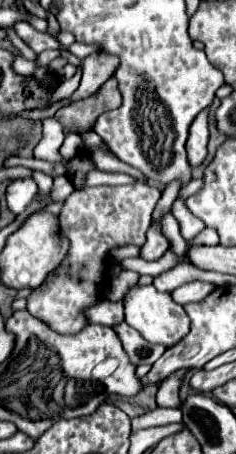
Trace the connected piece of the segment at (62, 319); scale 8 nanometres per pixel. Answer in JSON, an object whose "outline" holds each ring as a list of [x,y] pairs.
{"outline":[[[145,182],[75,190],[61,210],[61,232],[71,242],[69,254],[59,266],[59,274],[35,288],[35,292],[27,298],[27,310],[47,326],[55,328],[55,332],[75,334],[85,328],[87,320],[83,316],[83,308],[95,304],[101,300],[99,296],[103,296],[109,250],[125,244],[145,244],[145,232],[151,224],[151,214],[161,198],[161,192],[163,190],[159,186],[145,186]]]}

